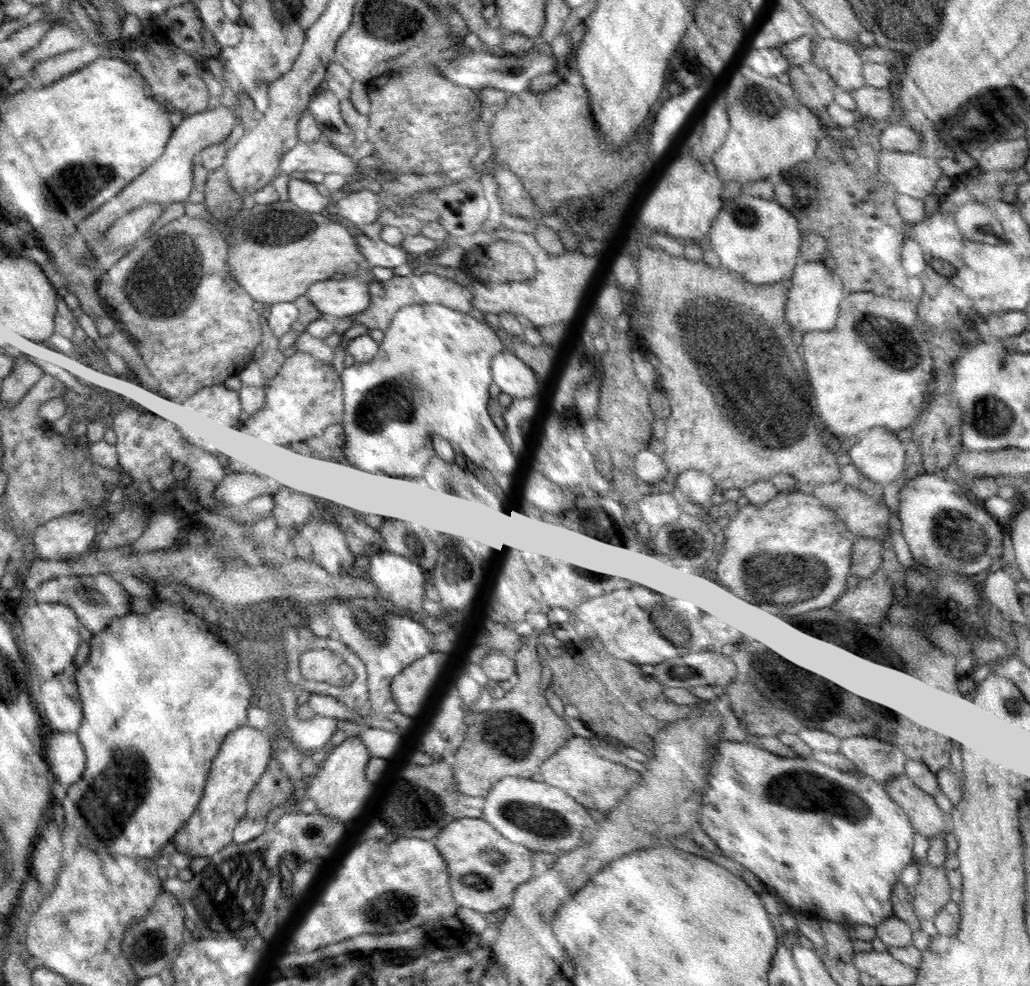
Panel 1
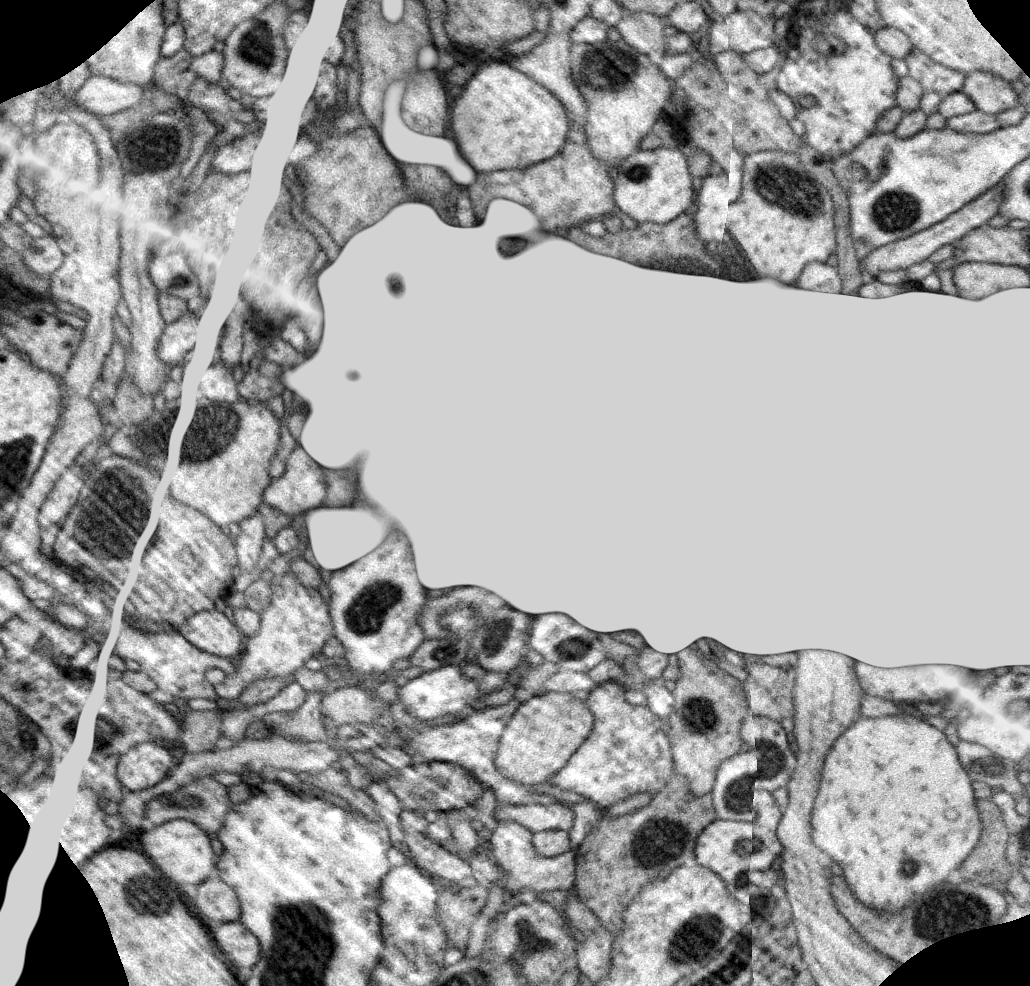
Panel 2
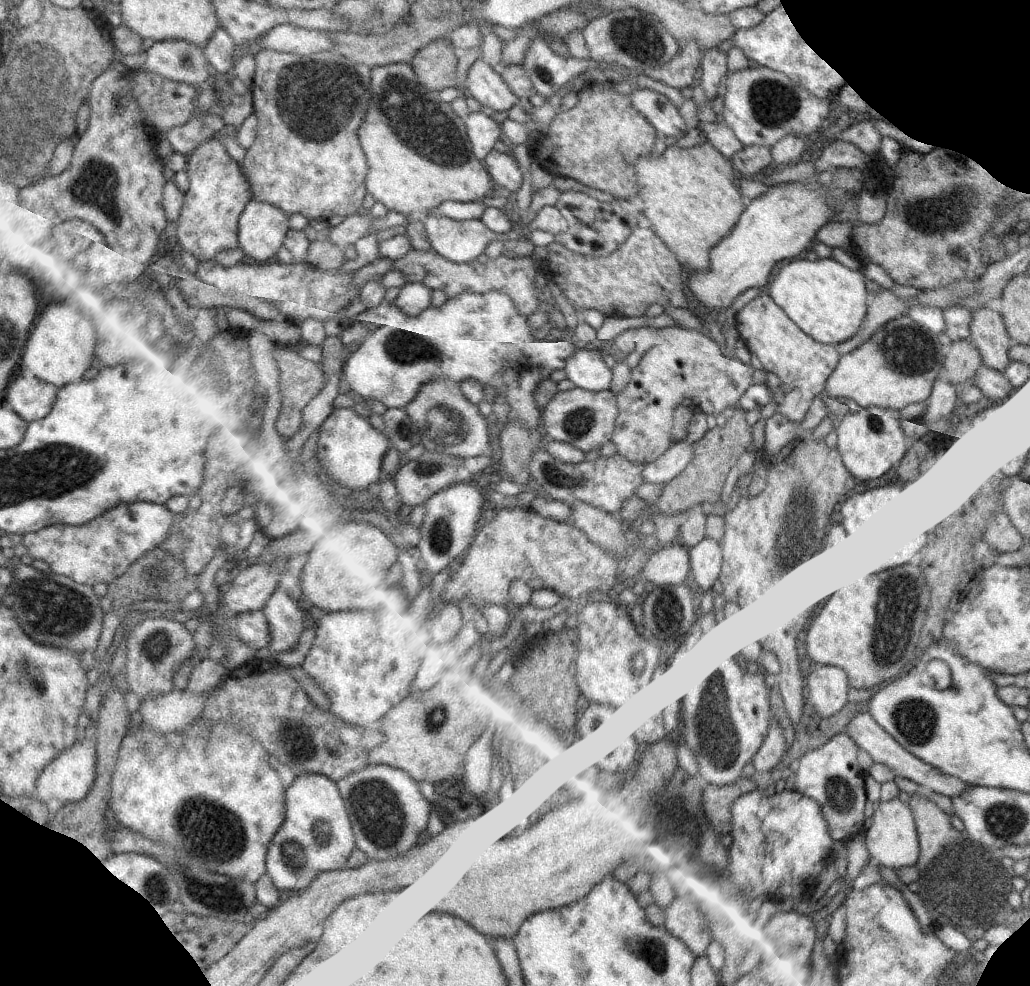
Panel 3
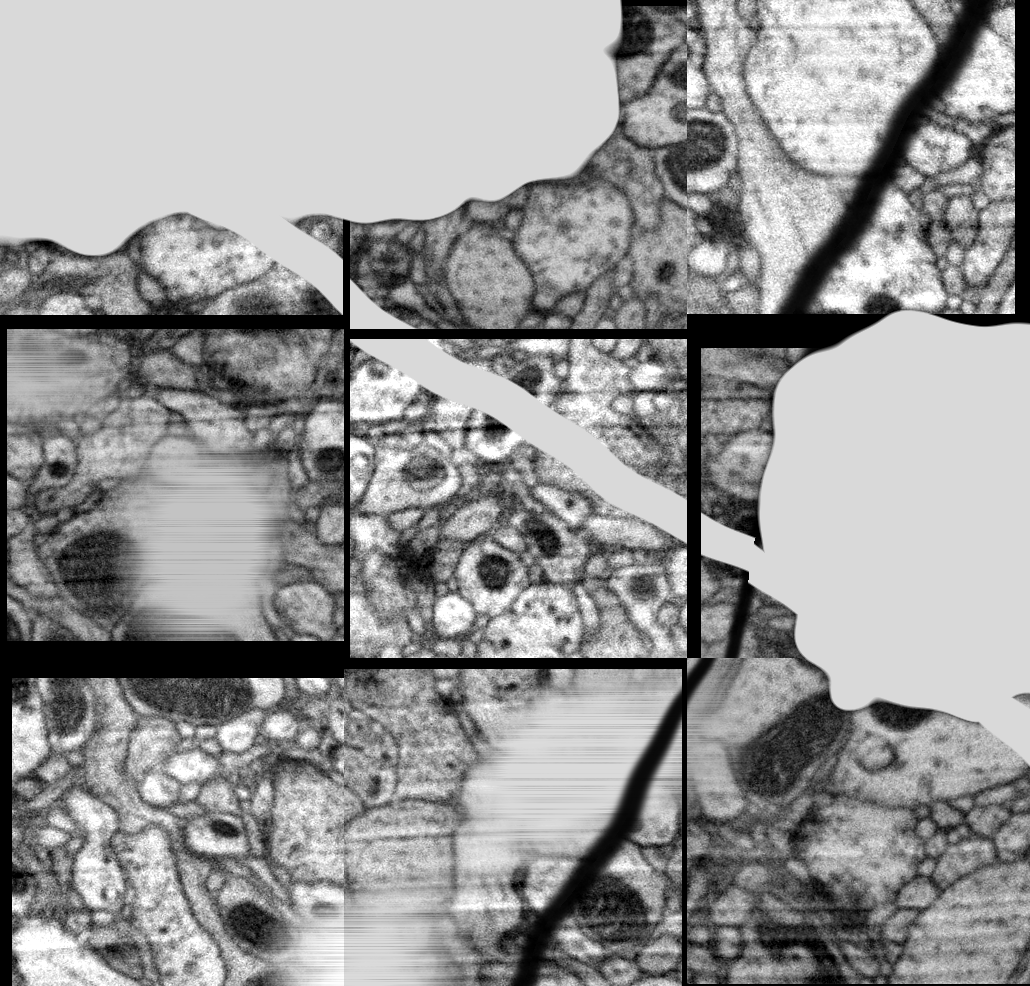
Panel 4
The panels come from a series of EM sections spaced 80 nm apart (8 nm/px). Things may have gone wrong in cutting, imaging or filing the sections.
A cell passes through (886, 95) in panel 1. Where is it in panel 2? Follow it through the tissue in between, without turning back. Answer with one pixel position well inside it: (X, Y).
(688, 18)

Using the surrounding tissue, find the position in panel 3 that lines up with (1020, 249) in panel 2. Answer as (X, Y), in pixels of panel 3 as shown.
(939, 841)

